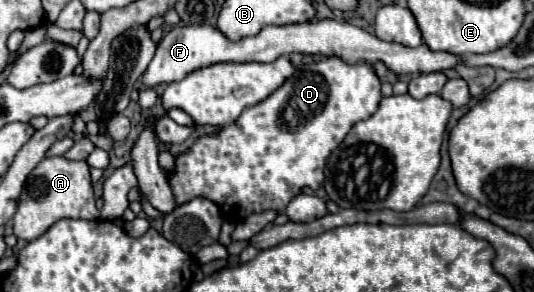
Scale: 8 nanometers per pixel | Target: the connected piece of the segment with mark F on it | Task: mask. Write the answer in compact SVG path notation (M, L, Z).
M323 19L323 21L307 21L307 23L293 23L293 25L269 25L259 35L243 37L239 41L229 41L215 25L179 25L173 27L159 43L157 53L153 61L149 63L147 71L143 73L143 85L155 87L159 83L173 83L181 81L187 73L209 67L215 63L273 63L279 55L289 53L303 53L303 55L335 55L347 63L375 63L383 61L391 71L397 75L409 75L409 73L431 73L431 71L443 71L447 67L455 67L459 63L459 57L453 53L437 51L433 53L427 45L419 45L417 49L403 47L399 43L385 43L379 41L379 37L363 31L361 27L355 27L347 21L335 21L335 19Z

